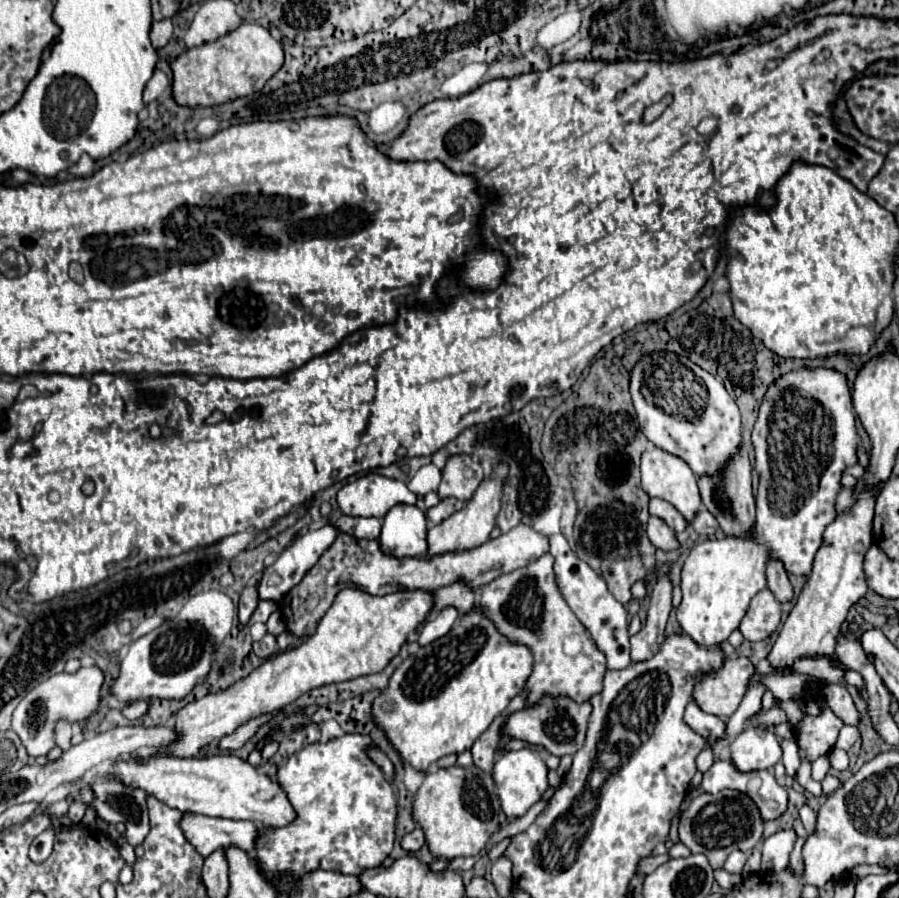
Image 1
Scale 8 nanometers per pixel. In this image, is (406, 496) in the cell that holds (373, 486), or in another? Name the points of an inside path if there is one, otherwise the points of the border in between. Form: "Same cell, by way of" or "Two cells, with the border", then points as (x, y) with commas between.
Same cell, by way of (390, 488)

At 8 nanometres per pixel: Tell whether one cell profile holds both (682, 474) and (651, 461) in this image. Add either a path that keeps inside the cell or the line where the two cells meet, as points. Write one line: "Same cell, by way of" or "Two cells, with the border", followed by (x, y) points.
Same cell, by way of (659, 481)

